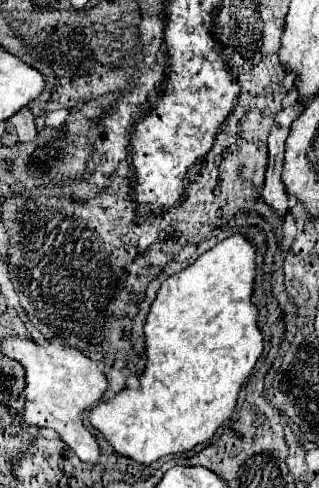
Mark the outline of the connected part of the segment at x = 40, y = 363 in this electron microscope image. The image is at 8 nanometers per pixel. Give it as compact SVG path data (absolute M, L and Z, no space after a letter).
M5 337L1 349L7 357L19 361L25 367L27 387L25 387L25 421L37 427L55 429L59 437L77 453L77 457L89 465L99 465L101 447L89 427L83 423L83 413L93 409L103 401L107 391L107 377L99 367L85 357L81 351L61 343L61 341L23 341L17 337Z

